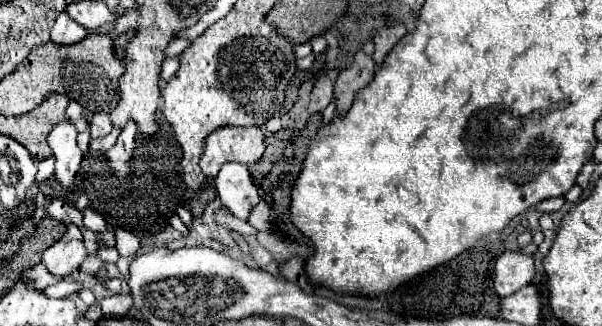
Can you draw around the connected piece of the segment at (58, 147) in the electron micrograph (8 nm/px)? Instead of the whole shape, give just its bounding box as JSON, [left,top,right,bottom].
[47,120,83,186]

